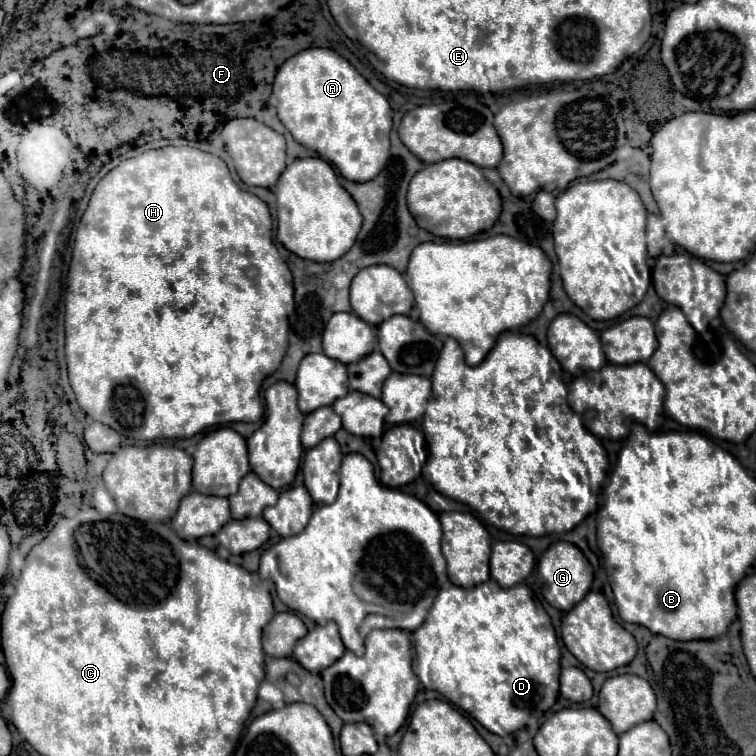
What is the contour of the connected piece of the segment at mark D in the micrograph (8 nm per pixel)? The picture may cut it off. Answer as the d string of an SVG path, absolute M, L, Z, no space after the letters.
M487 580L479 586L473 586L473 588L459 588L459 586L449 586L445 590L441 590L437 596L435 596L435 602L423 622L421 628L417 628L413 632L413 646L415 646L415 654L417 654L417 664L415 664L415 674L419 676L419 680L423 682L425 688L429 690L435 690L439 692L441 696L445 696L451 704L459 706L463 712L467 712L471 718L475 718L481 726L485 726L489 732L493 734L499 734L499 736L505 736L505 734L511 734L511 732L517 732L519 728L525 728L531 724L539 724L541 716L555 704L557 700L557 694L559 694L559 658L561 658L561 652L559 652L559 644L557 644L557 634L555 634L555 628L551 624L551 618L549 614L537 606L535 598L533 598L533 592L525 586L525 584L517 584L513 588L501 588L495 580Z

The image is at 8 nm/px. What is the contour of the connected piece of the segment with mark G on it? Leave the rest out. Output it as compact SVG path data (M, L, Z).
M555 542L547 548L537 564L537 582L545 600L557 610L571 610L591 588L593 568L583 556L583 552L571 542Z

